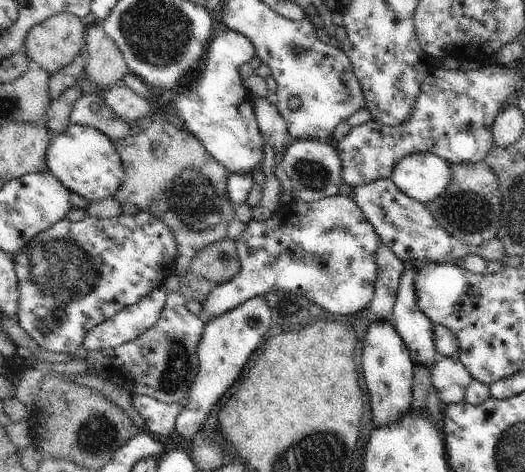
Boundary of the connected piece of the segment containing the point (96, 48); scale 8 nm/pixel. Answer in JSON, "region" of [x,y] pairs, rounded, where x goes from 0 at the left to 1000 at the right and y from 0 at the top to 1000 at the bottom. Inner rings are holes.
{"region":[[[194,55],[166,59],[164,95],[170,129],[162,138],[162,163],[198,189],[232,176],[244,155],[238,125]]]}

